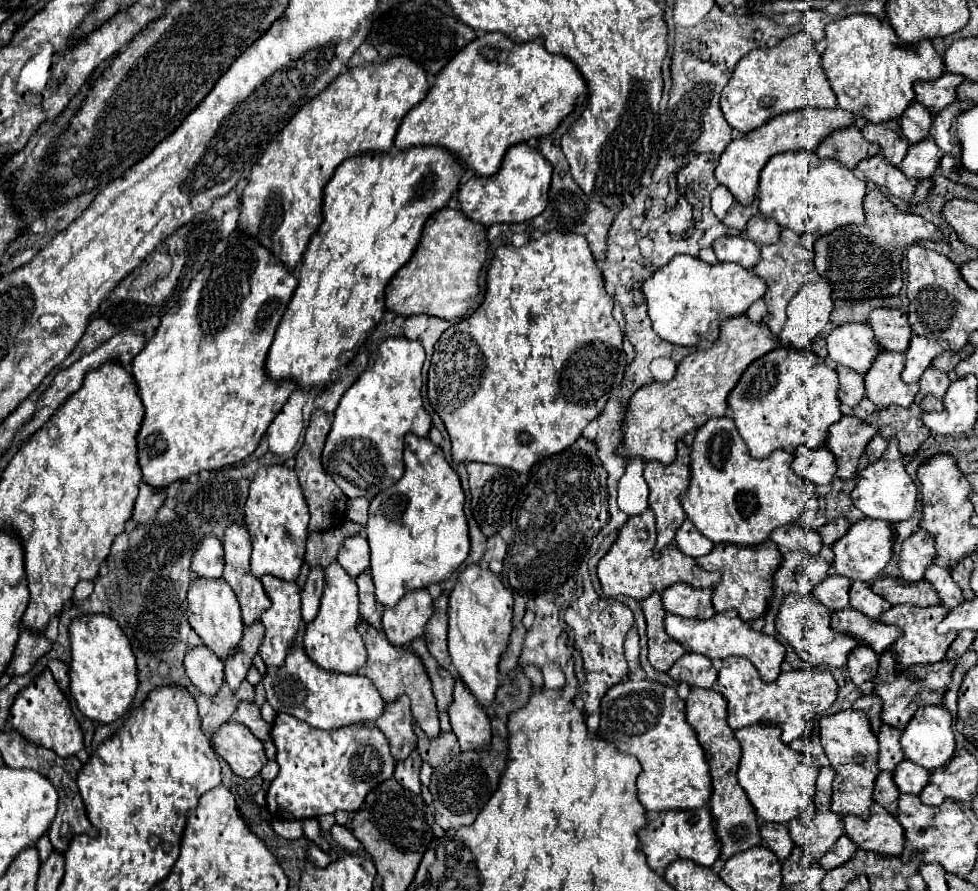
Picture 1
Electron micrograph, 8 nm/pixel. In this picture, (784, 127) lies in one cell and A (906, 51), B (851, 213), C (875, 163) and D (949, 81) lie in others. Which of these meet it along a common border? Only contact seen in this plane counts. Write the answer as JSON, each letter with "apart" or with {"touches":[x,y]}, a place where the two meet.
{"A":{"touches":[846,110]},"B":{"touches":[768,161]},"C":"apart","D":"apart"}

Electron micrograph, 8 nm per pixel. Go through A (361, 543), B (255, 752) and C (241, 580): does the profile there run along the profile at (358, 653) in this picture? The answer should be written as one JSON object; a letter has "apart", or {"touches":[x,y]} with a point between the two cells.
{"A":{"touches":[345,571]},"B":"apart","C":"apart"}

